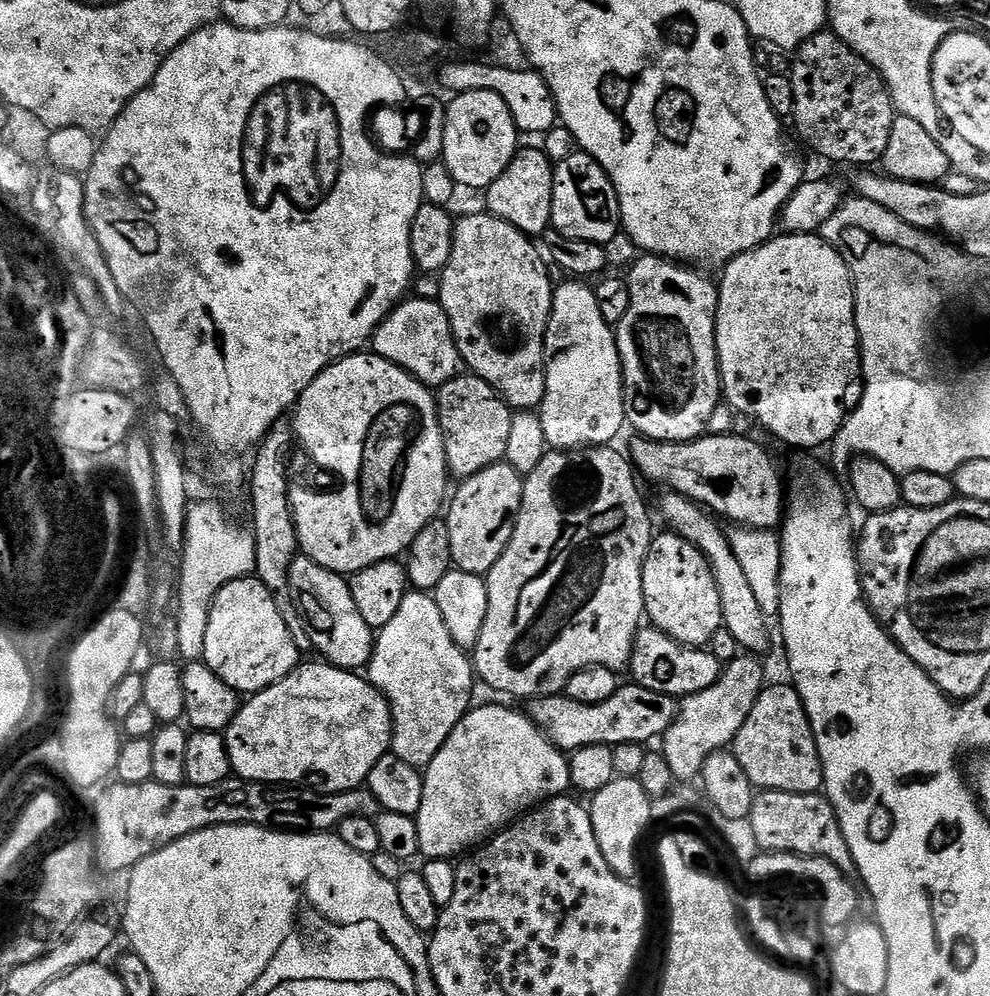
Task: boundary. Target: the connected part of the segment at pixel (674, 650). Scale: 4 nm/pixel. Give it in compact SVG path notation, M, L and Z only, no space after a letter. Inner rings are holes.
M651 626L641 627L636 634L630 665L631 679L646 690L661 692L673 698L693 696L696 692L714 686L721 671L720 660L704 648L689 648Z

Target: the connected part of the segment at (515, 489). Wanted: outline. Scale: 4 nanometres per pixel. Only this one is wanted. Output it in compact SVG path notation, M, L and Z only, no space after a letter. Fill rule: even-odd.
M501 462L474 474L459 487L456 497L454 492L446 508L452 563L464 572L484 576L492 569L494 562L502 558L514 534L514 526L522 506L524 477L506 462Z

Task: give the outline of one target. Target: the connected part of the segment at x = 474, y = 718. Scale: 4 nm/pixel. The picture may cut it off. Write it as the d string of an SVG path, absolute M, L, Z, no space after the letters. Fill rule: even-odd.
M500 704L473 707L460 719L458 726L454 726L442 750L438 750L438 754L426 765L422 806L415 816L420 856L424 860L452 860L459 857L483 845L525 812L554 796L565 795L569 788L568 756L554 747L523 711L515 712Z

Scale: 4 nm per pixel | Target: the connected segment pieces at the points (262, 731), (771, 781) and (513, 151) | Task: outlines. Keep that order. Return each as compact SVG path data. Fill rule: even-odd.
M301 663L286 678L241 703L240 713L226 729L232 770L239 779L273 786L304 785L318 792L349 792L367 781L378 758L389 755L392 708L388 699L372 685L371 679L347 668L319 663Z
M791 683L765 686L730 750L738 758L738 766L746 770L746 778L750 778L753 789L810 794L820 792L824 787L824 771L816 739L808 725L804 703Z
M478 90L477 92L462 92L451 97L452 105L447 105L446 111L446 142L444 143L443 164L450 170L450 174L456 179L457 185L468 188L480 188L487 190L492 183L506 170L506 166L516 156L518 151L518 131L514 118L508 109L506 102L498 93Z

